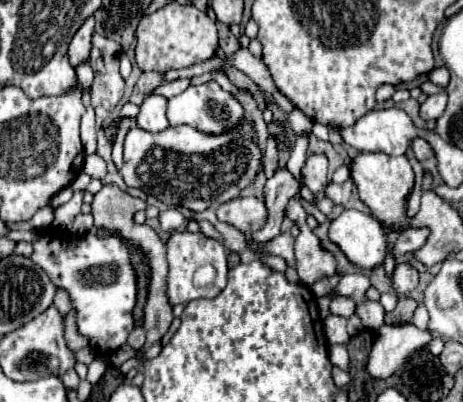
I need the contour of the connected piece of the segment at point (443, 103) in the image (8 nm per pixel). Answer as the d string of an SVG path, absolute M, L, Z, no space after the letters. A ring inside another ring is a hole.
M441 91L437 95L427 97L427 101L421 105L421 119L439 119L447 107L447 93Z

